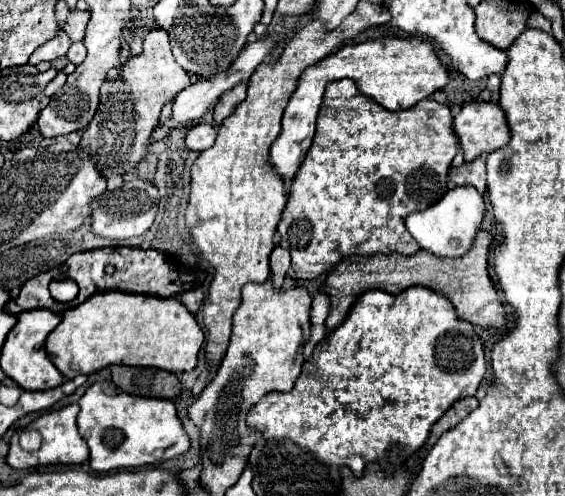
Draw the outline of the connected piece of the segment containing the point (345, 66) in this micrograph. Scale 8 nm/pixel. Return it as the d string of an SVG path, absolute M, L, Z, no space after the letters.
M388 37L386 41L368 40L358 45L344 45L336 53L328 55L320 63L308 67L288 101L288 107L282 117L282 133L274 141L270 149L270 161L276 173L290 183L298 173L304 155L312 145L312 137L316 131L316 119L320 111L320 103L324 97L324 89L328 83L338 79L352 79L358 83L358 89L372 97L376 103L386 107L388 111L402 111L414 107L418 101L430 97L432 93L444 89L450 81L448 67L438 59L436 49L430 41L424 39L400 39Z

